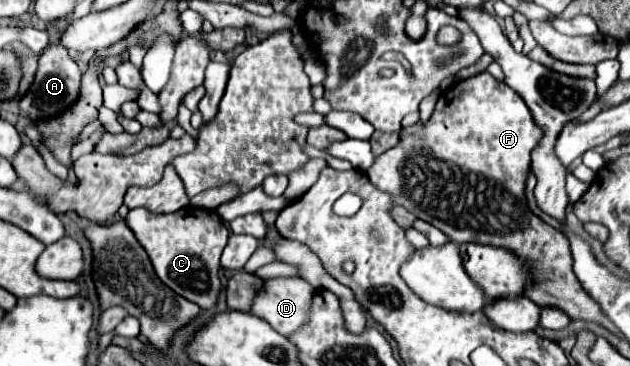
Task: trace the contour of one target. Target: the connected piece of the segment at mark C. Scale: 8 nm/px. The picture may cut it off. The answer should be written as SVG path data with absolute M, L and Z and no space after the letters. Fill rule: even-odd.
M142 207L130 209L126 225L136 235L138 243L146 249L156 275L174 293L200 305L202 309L214 309L222 289L220 283L220 255L228 243L228 229L216 211L200 207L184 207L182 211L168 215L154 215Z

